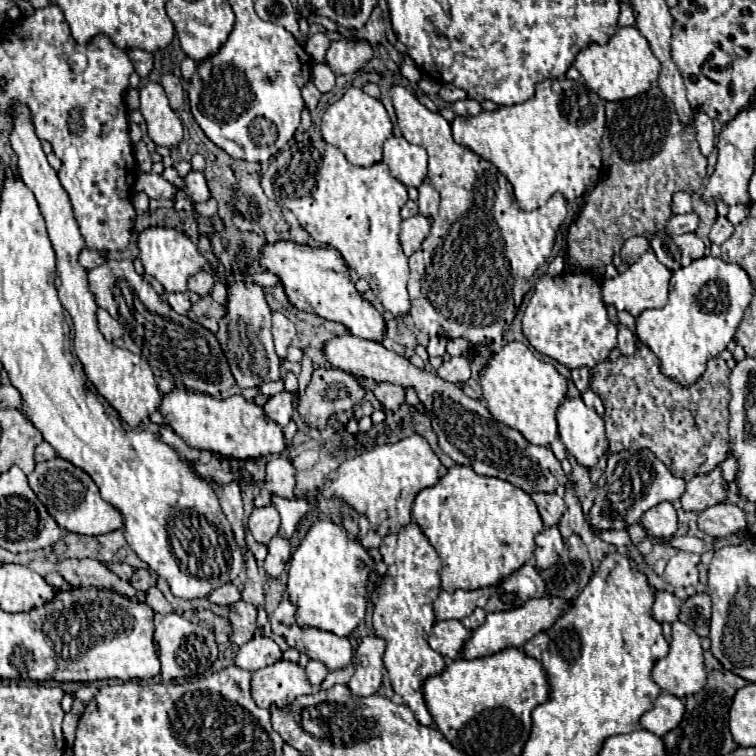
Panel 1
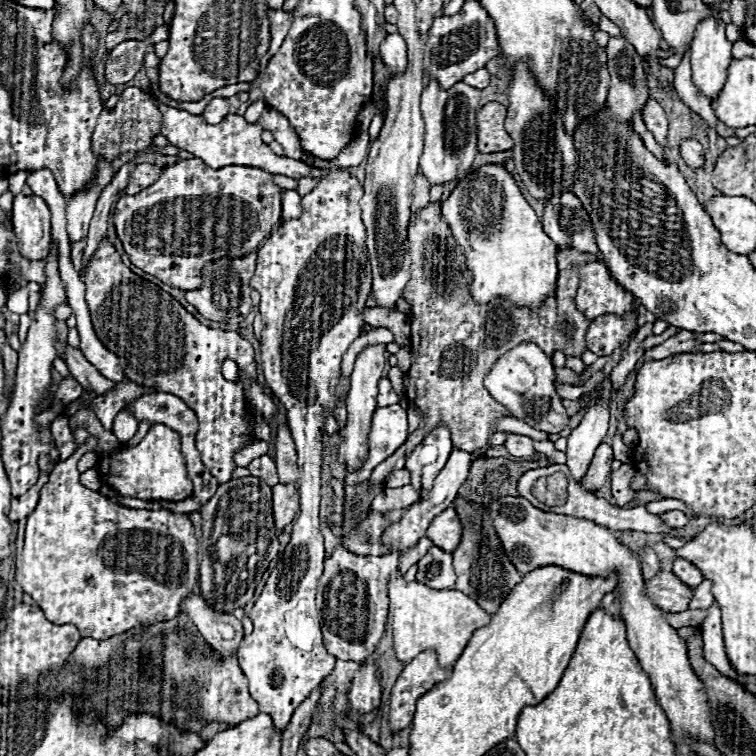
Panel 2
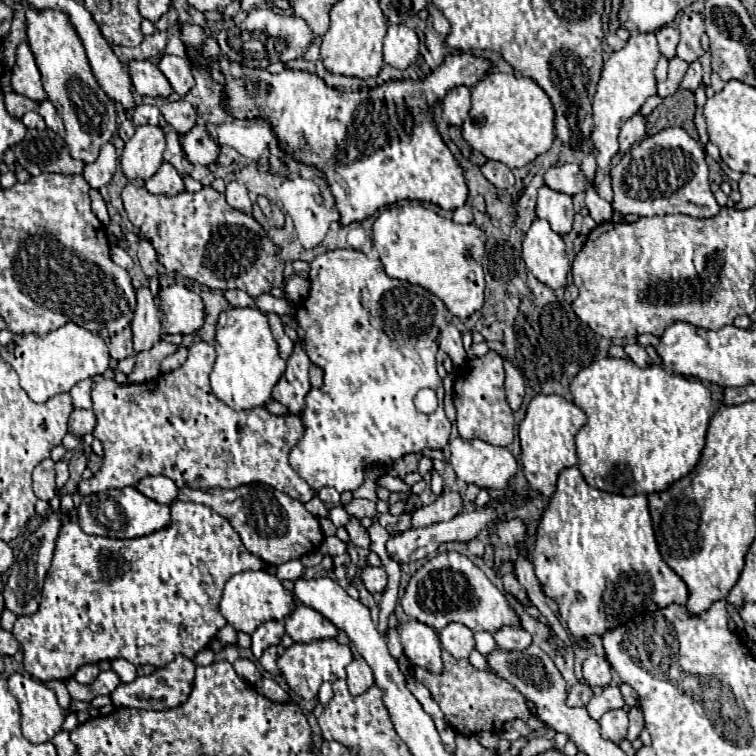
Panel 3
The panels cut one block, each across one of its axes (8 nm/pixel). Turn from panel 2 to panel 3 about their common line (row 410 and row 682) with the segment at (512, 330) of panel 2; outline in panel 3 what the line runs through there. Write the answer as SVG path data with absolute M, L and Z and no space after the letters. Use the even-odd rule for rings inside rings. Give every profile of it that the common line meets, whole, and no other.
M444 652L442 674L432 674L424 668L414 668L414 676L430 690L430 696L434 698L434 702L438 702L440 710L446 714L446 720L458 734L472 736L482 730L500 732L502 726L510 720L522 718L526 722L530 718L530 710L526 708L524 696L520 696L520 692L516 692L512 684L498 678L496 674L476 670L468 660L456 660L448 652Z

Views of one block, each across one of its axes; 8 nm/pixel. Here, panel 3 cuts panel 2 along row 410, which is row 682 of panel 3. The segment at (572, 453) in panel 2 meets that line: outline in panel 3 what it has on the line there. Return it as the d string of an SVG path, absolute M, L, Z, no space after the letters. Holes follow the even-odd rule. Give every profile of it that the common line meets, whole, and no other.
M590 654L584 664L582 664L582 676L584 676L584 682L590 686L590 688L604 688L610 684L610 664L606 658L598 656L598 654Z

